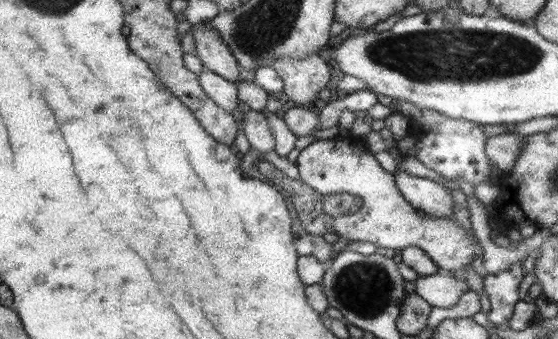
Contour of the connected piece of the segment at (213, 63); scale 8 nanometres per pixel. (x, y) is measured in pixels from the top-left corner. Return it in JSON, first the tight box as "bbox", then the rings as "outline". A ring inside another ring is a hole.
{"bbox":[193,20,239,82],"outline":[[[203,20],[193,24],[193,36],[196,42],[194,54],[201,59],[204,67],[215,75],[237,82],[239,80],[239,64],[237,58],[231,54],[224,40],[218,32],[208,24],[210,20]]]}

